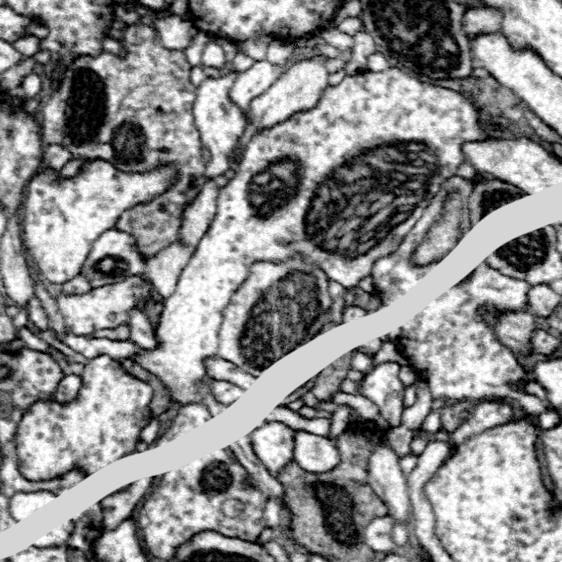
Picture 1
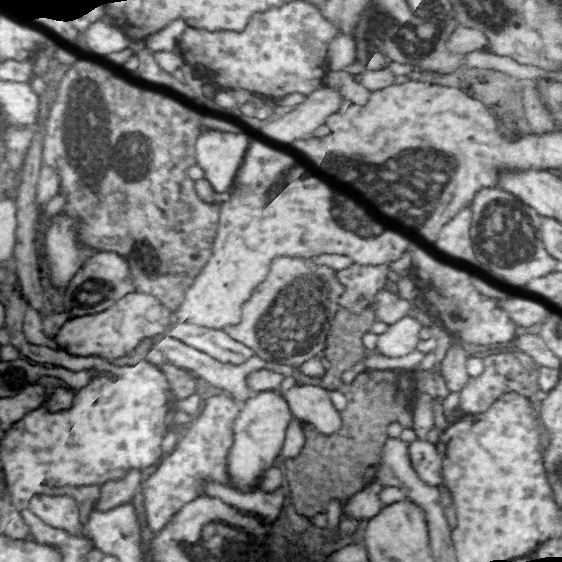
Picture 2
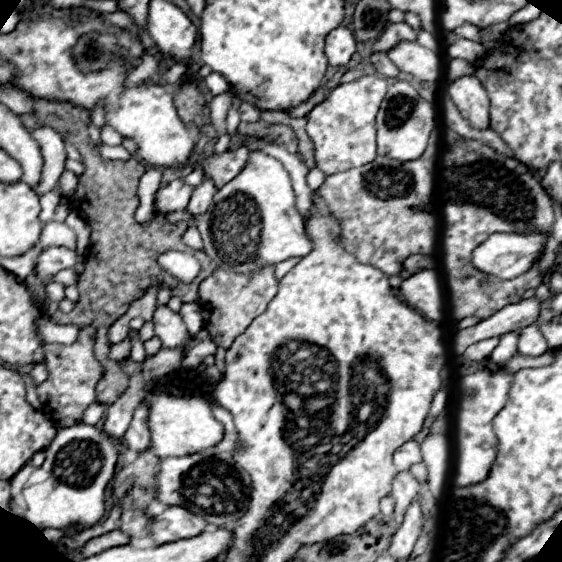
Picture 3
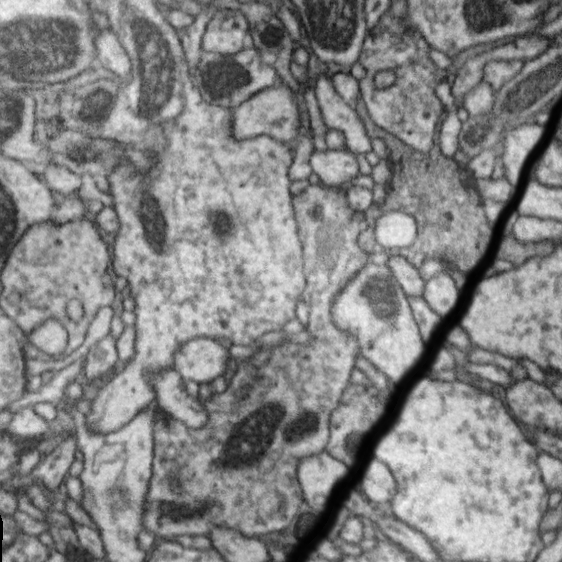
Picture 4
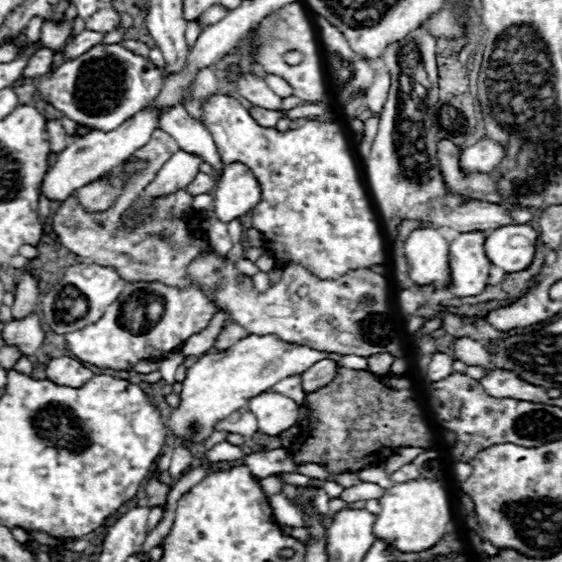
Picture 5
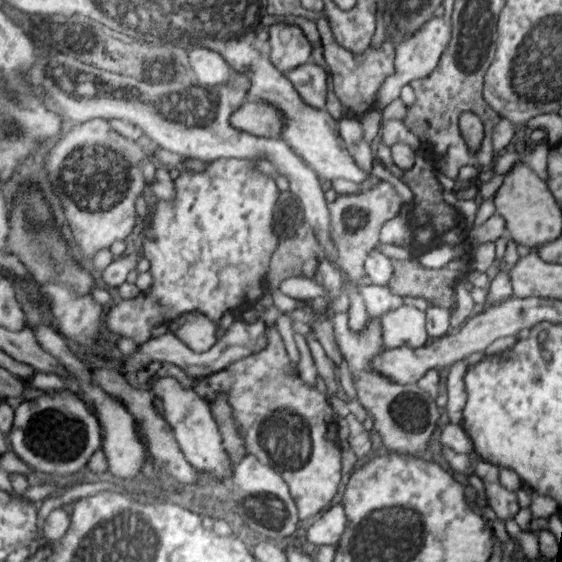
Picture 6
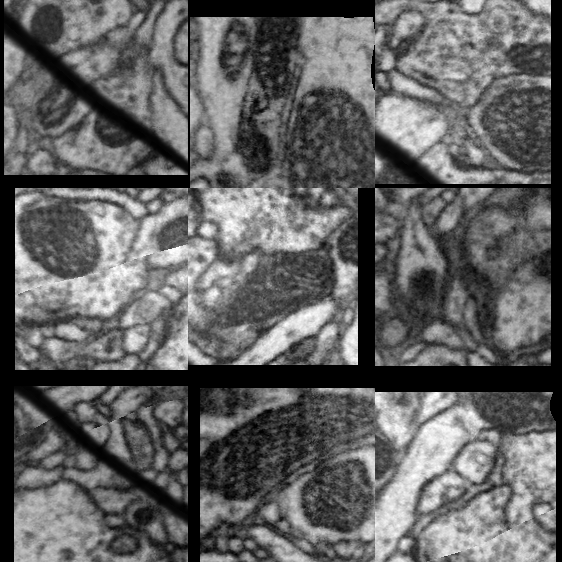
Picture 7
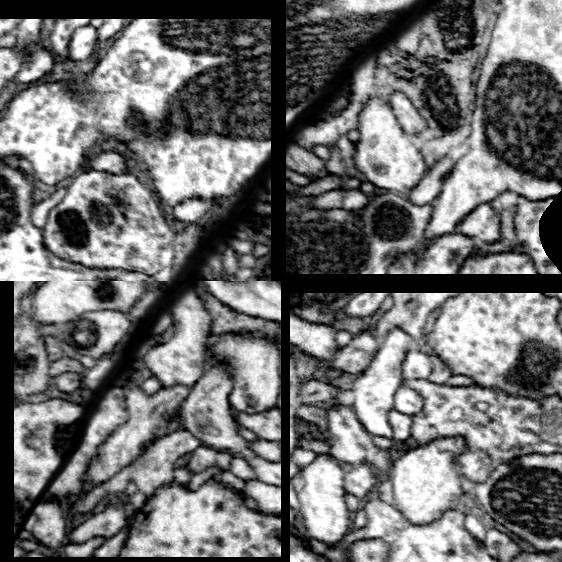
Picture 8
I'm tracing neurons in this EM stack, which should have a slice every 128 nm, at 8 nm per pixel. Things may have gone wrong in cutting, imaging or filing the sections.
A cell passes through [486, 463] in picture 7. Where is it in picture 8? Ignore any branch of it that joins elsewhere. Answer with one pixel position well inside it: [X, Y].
[484, 223]

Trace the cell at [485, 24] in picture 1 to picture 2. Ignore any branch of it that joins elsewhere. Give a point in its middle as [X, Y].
[463, 41]

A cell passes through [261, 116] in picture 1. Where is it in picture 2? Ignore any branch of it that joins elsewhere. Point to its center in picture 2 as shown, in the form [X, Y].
[308, 117]

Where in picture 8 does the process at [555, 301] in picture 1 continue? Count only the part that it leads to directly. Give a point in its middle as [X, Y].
[408, 402]

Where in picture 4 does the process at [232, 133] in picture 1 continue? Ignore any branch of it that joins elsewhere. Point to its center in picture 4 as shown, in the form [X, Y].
[201, 359]

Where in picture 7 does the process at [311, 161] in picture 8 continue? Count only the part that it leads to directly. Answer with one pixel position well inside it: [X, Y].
[281, 549]

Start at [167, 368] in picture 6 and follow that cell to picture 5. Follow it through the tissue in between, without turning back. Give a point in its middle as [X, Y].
[205, 183]

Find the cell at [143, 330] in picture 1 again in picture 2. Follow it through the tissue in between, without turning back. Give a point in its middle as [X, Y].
[215, 343]

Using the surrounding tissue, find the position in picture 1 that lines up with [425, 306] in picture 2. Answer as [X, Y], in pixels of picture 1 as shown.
[412, 346]

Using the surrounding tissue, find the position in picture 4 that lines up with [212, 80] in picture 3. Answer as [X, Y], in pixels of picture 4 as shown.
[455, 372]

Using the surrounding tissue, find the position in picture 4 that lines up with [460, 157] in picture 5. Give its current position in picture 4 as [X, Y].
[138, 101]

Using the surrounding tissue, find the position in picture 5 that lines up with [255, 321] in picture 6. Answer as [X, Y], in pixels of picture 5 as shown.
[259, 256]

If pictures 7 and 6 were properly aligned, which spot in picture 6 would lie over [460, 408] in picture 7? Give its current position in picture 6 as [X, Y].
[232, 62]

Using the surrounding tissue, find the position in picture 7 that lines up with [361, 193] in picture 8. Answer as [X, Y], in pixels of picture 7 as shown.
[332, 216]

